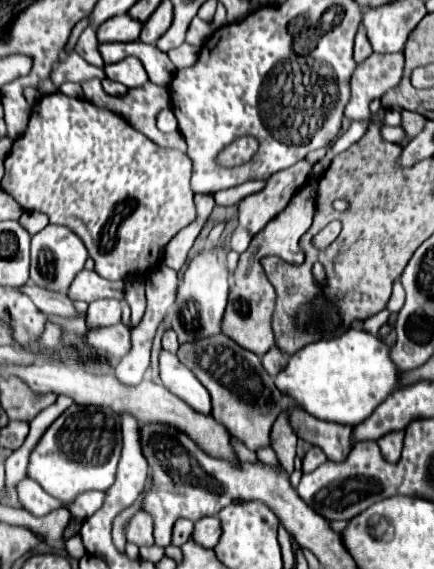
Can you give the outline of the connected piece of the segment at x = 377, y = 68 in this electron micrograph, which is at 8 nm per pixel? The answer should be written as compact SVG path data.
M372 54L352 74L352 98L346 106L346 118L362 120L370 116L370 102L382 98L402 78L404 56L402 54Z

